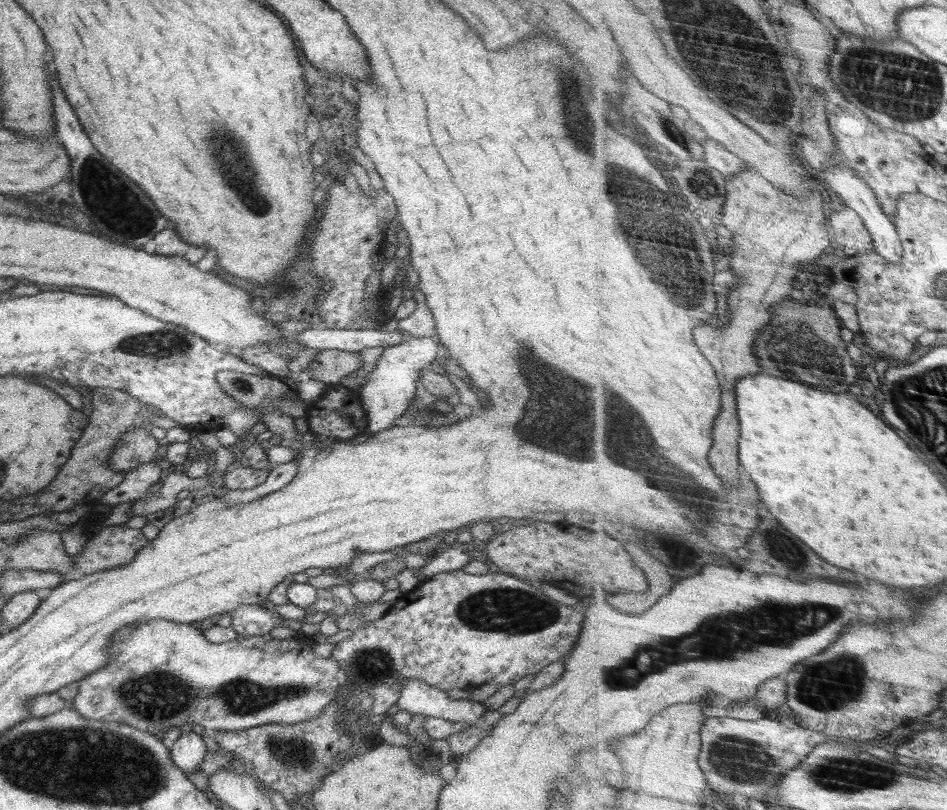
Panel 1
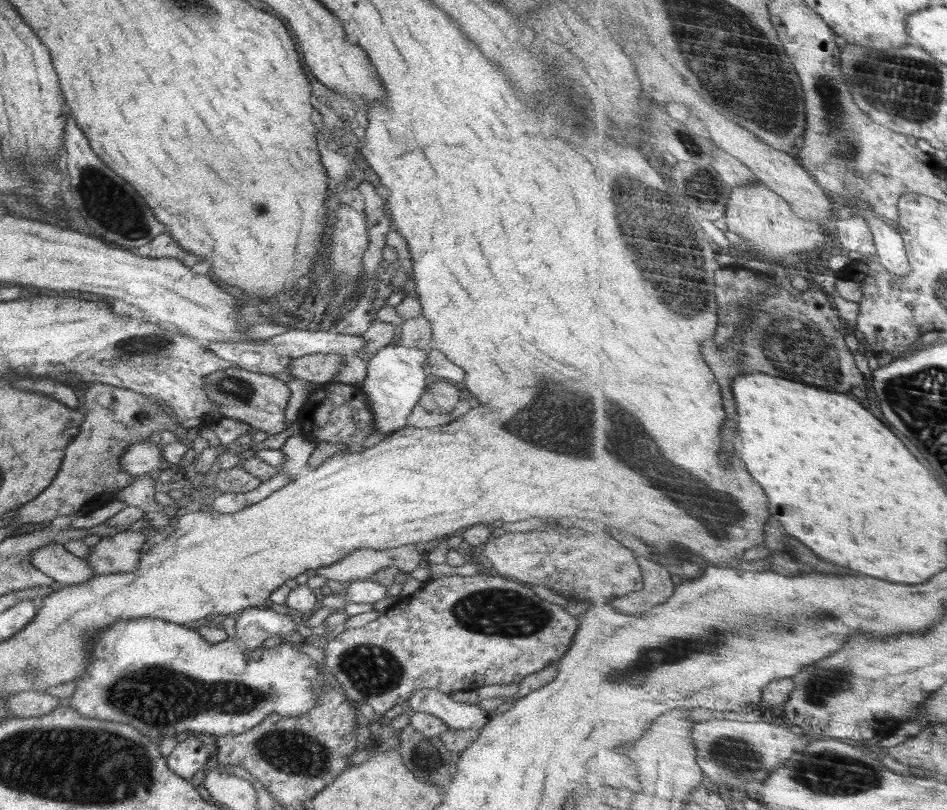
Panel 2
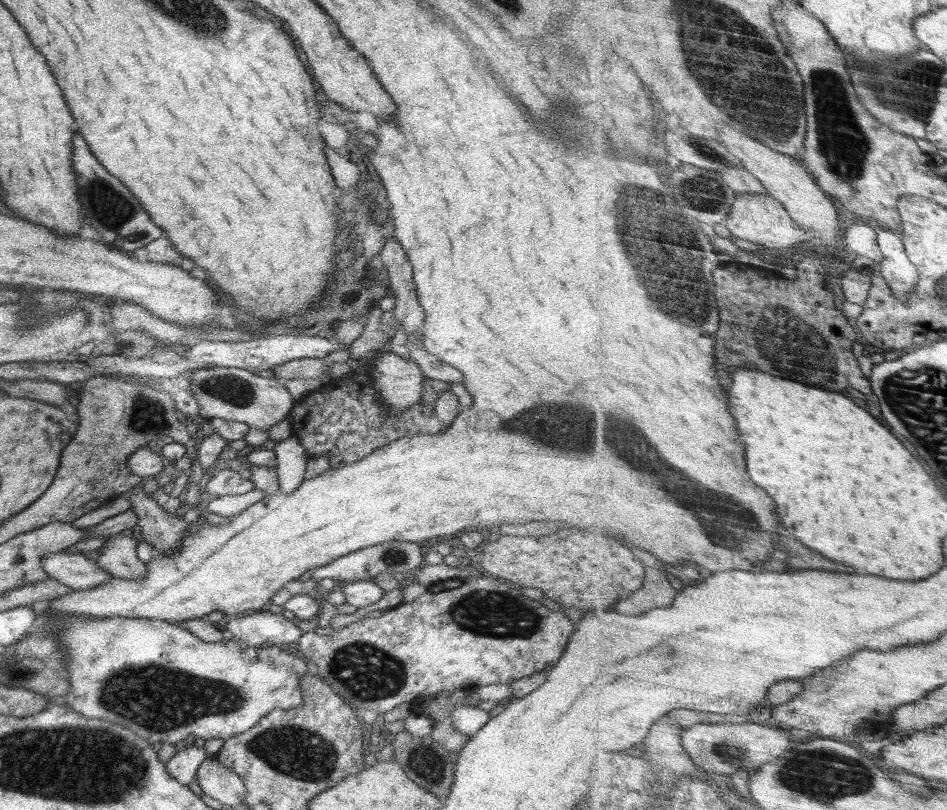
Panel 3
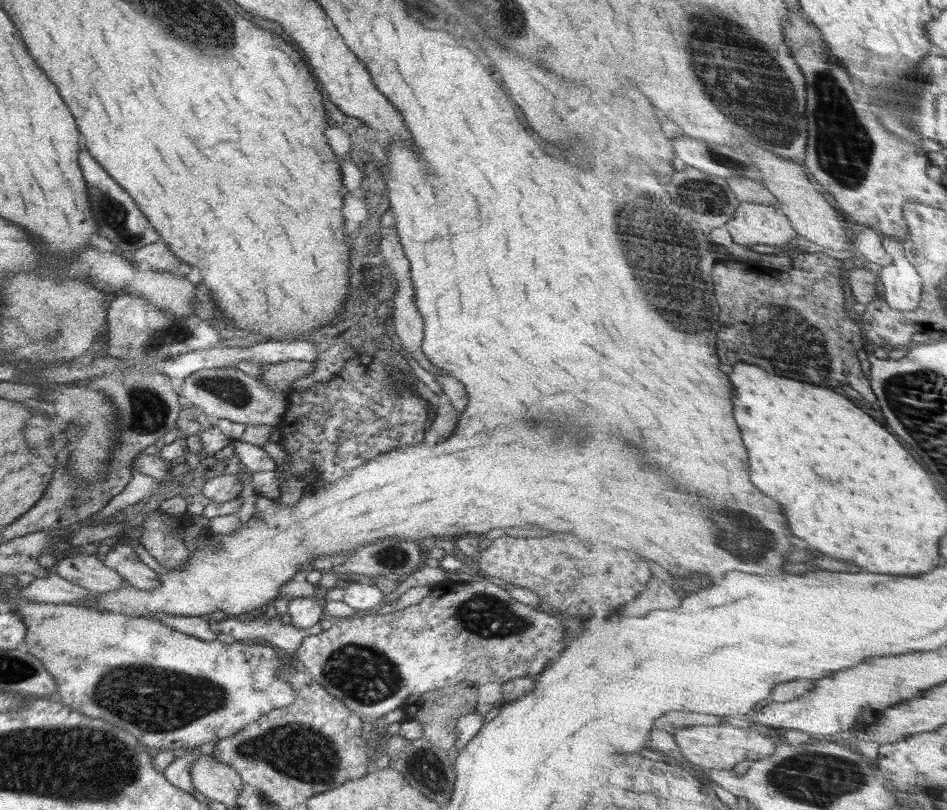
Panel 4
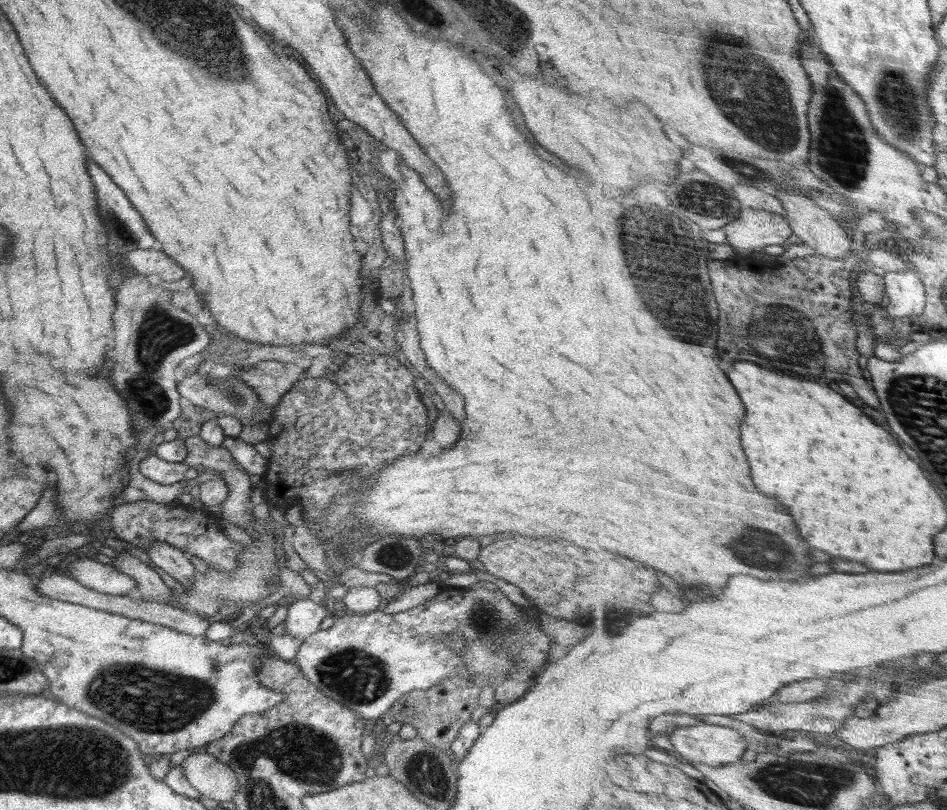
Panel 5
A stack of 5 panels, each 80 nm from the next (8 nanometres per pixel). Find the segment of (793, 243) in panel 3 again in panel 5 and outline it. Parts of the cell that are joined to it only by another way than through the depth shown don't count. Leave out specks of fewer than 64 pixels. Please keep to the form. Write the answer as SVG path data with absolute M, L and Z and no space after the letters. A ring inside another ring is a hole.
M746 206L743 207L740 218L723 229L740 257L774 244L786 246L788 238L795 233L786 216Z

